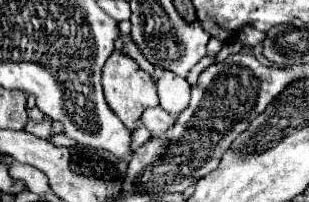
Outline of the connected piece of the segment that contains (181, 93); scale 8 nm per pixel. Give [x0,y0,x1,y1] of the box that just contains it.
[157,72,191,114]

